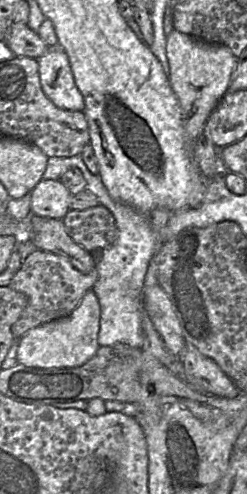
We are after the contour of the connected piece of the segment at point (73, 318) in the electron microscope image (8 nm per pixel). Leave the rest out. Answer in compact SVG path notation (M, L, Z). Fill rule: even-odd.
M88 291L68 316L29 330L18 341L17 362L29 368L75 368L91 359L98 348L100 304L95 292Z

